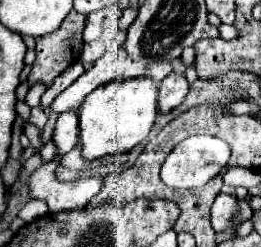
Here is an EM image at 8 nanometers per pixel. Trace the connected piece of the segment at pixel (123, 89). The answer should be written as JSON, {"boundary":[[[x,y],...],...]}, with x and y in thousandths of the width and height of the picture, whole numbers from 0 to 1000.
{"boundary":[[[540,308],[479,332],[395,340],[395,356],[364,356],[364,372],[333,389],[303,437],[303,575],[318,583],[318,632],[333,648],[494,615],[563,559],[609,462],[602,340],[609,332],[579,308]]]}

